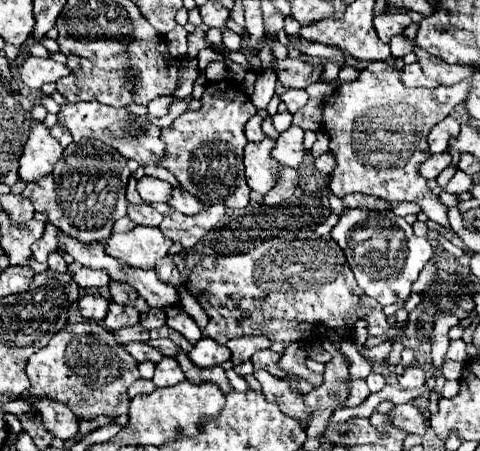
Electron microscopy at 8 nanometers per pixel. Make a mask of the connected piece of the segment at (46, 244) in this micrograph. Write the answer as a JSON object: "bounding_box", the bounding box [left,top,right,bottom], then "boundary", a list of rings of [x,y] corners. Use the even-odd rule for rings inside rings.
{"bounding_box":[33,225,59,263],"boundary":[[[47,225],[45,235],[33,245],[33,257],[35,257],[39,263],[47,263],[47,255],[57,249],[57,235],[59,235],[57,231],[59,231],[59,229],[55,229],[53,225]]]}

